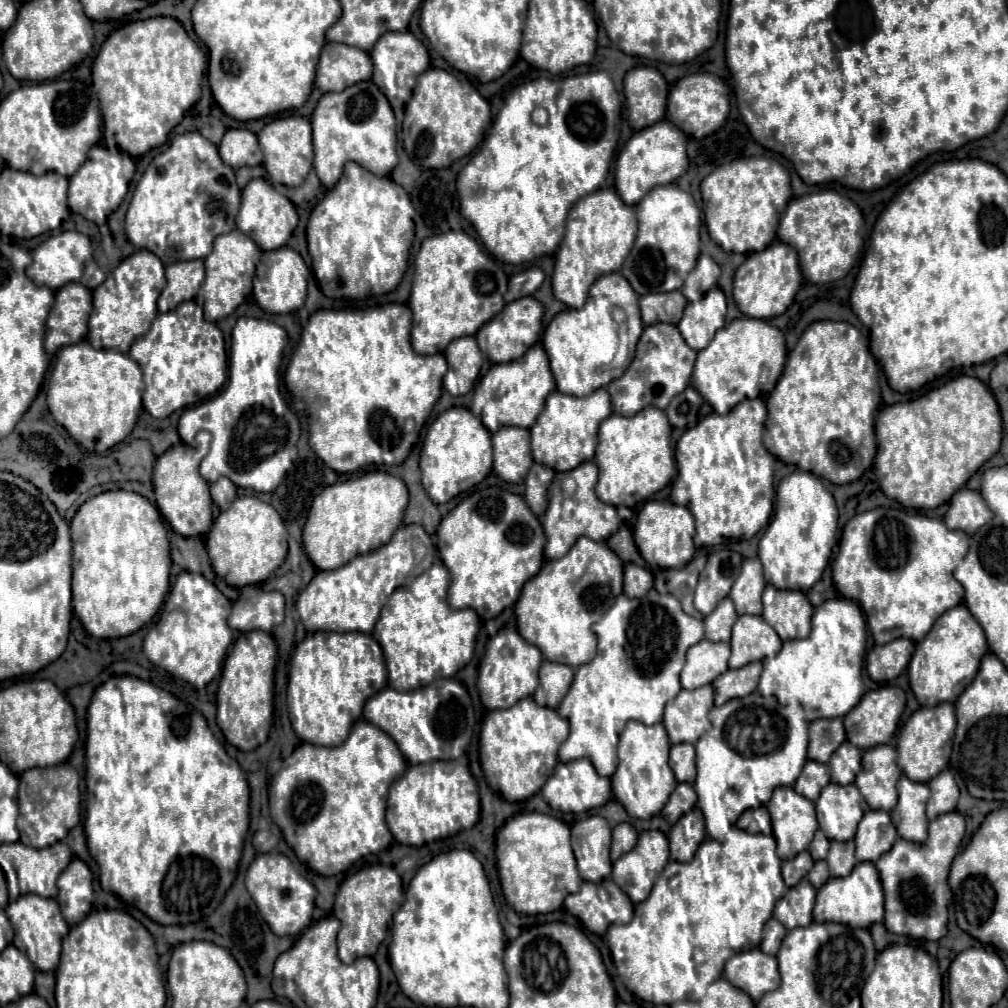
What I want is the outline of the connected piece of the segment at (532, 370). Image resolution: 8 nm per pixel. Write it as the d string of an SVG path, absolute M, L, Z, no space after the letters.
M534 344L522 358L508 364L494 364L488 370L488 374L474 388L470 410L484 422L490 432L500 430L500 426L530 428L532 422L536 422L540 410L544 410L546 396L554 388L556 384L548 366L548 356L540 344Z

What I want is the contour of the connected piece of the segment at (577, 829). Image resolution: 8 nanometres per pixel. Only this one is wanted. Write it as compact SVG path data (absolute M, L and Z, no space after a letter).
M588 816L572 826L572 850L582 880L596 884L610 876L610 840L612 830L602 816Z

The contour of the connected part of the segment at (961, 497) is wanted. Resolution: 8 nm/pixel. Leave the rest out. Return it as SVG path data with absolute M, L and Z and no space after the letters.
M960 488L950 500L950 508L944 514L944 524L948 530L964 530L966 534L974 534L980 526L984 526L984 522L988 522L988 518L992 518L992 512L980 492Z

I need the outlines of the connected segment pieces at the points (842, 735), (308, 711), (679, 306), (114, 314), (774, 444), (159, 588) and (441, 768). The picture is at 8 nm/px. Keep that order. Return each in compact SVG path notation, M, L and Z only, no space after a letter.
M842 718L830 720L814 720L810 722L810 746L808 758L814 762L828 762L836 746L846 740L846 732L842 726Z
M328 632L326 636L324 636L324 634L314 634L312 638L304 638L304 640L296 646L296 650L294 650L292 666L290 666L290 676L288 676L287 704L294 732L298 734L300 740L310 742L310 744L316 744L316 746L340 746L340 744L344 742L344 738L348 738L352 724L362 716L364 702L366 702L372 694L376 694L376 692L380 692L382 688L386 688L386 682L388 682L388 676L386 676L386 668L384 668L384 660L382 660L382 650L380 650L378 642L376 642L374 638L370 638L368 634L362 634L362 632L342 632L342 634L338 634L338 632Z
M674 290L670 294L646 294L640 298L640 310L642 310L642 322L644 326L656 324L656 322L670 322L676 324L682 318L686 298Z
M134 252L128 256L106 280L94 290L94 310L90 314L90 332L88 342L92 346L110 348L122 354L128 354L132 342L148 332L148 326L156 318L156 300L160 296L160 290L164 290L166 278L164 278L164 266L162 262L146 252Z
M814 322L788 354L784 374L766 402L768 420L764 446L778 460L794 464L800 470L808 470L830 484L850 484L872 466L876 456L874 418L880 400L878 363L870 352L869 340L846 322Z
M126 490L102 492L84 502L70 524L72 532L72 608L94 638L122 638L148 624L170 588L170 542L164 520L144 496Z
M436 760L410 766L388 794L386 822L392 836L406 846L422 846L476 826L480 820L478 786L466 764L458 760Z

